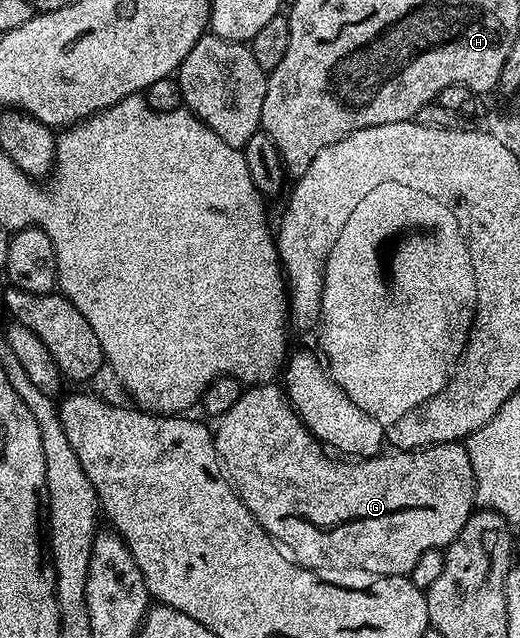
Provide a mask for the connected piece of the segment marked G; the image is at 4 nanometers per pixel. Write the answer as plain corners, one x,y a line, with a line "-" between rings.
254,383
243,388
240,399
236,399
232,411
224,414
217,425
213,430
214,445
218,449
218,457
222,460
226,476
229,477
234,490
237,491
239,499
245,503
248,511
252,511
252,515
261,523
264,531
269,533
283,550
288,551
293,560
306,569
315,571
327,571
326,569
353,571
359,569
376,575
407,576
412,571
412,567
416,567
416,559
420,559
420,555
424,555
424,551
445,550
447,545
451,545
456,539
456,535
460,535
464,523
468,523
471,513
476,509
472,459
468,455
465,444
457,441
445,441
439,445
428,445
420,449
389,451
390,453
379,452
373,457
362,457
361,459
333,461
329,457
331,454
324,448
323,442
319,441
310,432
310,428
302,422
302,418
299,417
298,412
291,405
289,397
286,396
283,386
278,383

